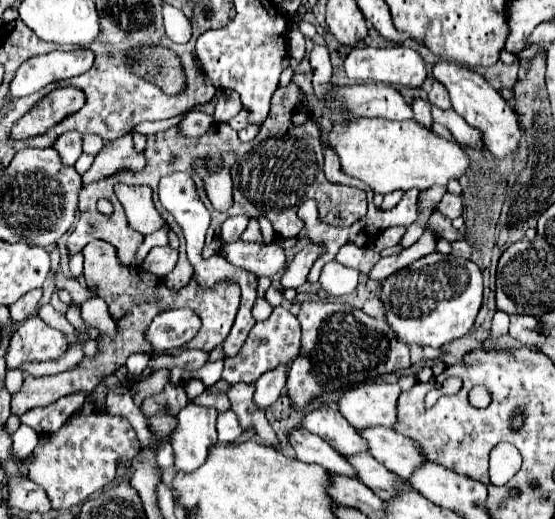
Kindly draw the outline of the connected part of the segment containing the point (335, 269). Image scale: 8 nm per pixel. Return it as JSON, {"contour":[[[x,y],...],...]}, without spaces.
{"contour":[[[330,261],[324,265],[322,275],[320,275],[320,285],[328,295],[340,297],[340,295],[348,295],[356,289],[360,281],[360,273],[352,267],[340,265],[338,261]]]}

